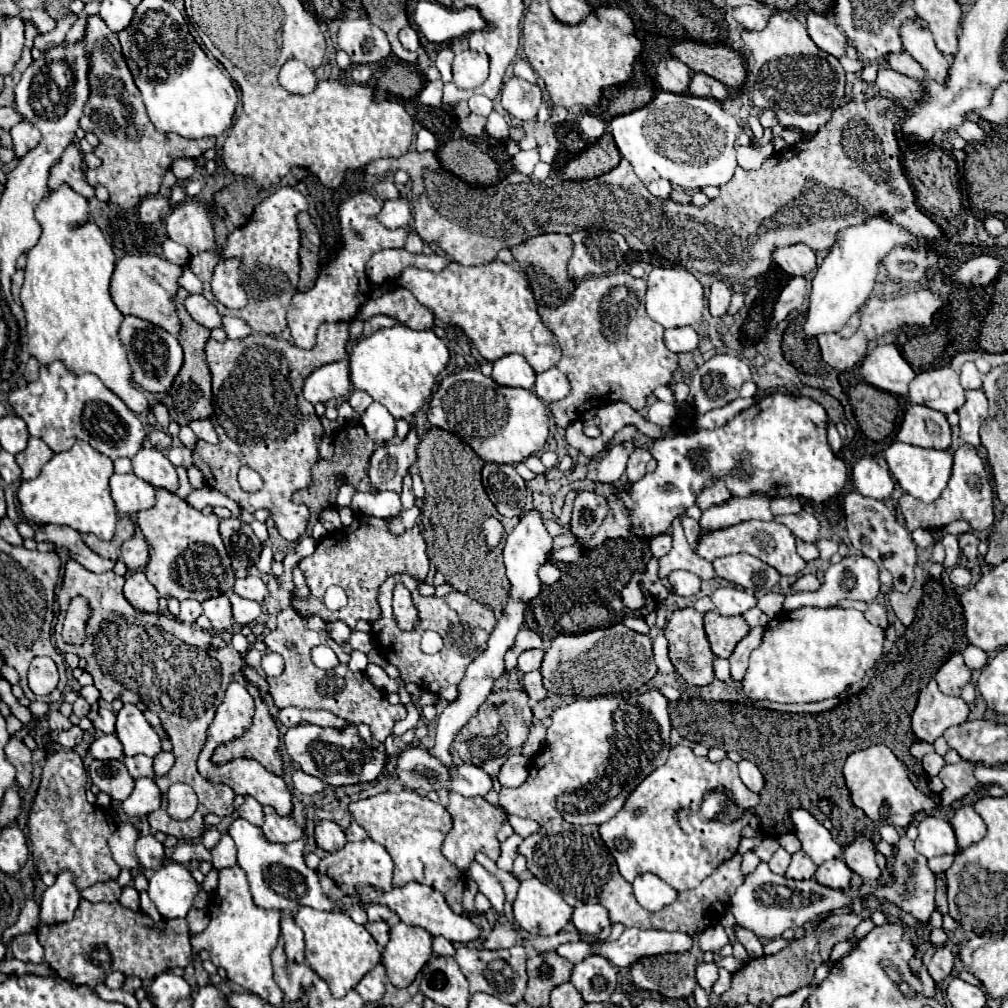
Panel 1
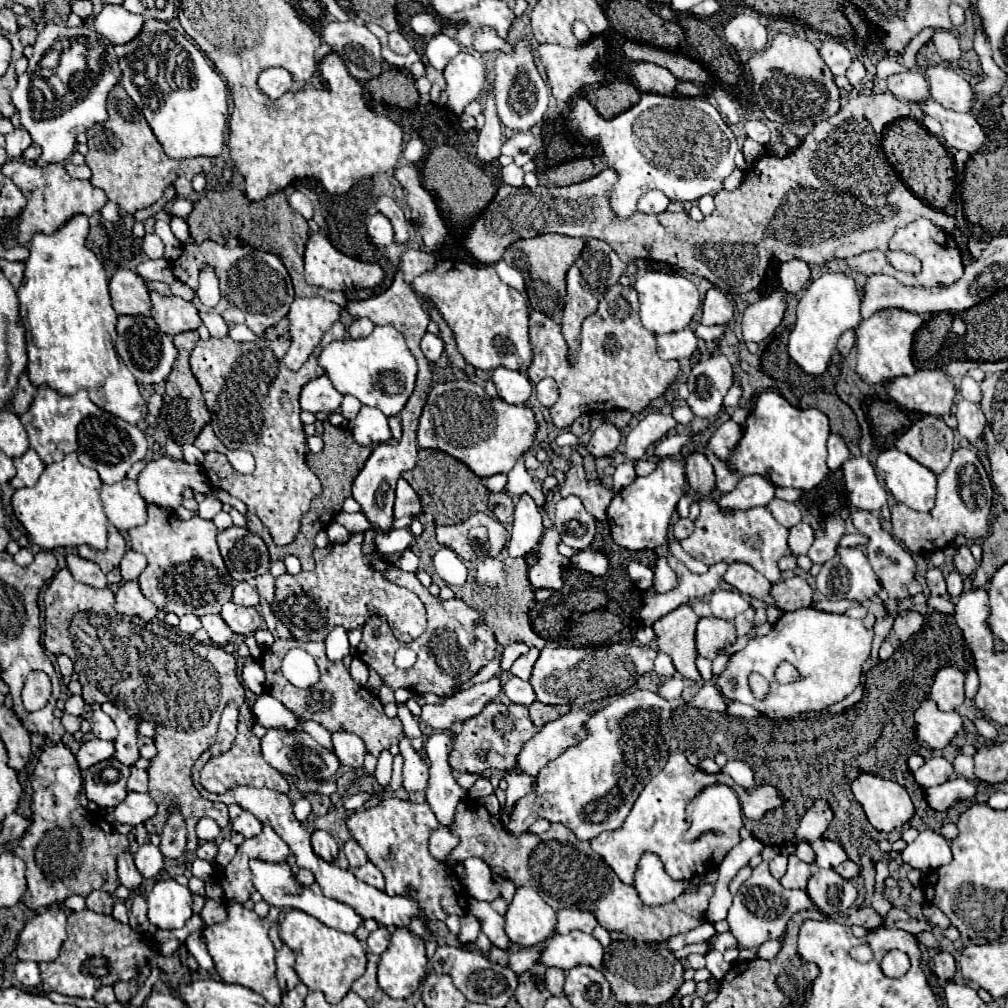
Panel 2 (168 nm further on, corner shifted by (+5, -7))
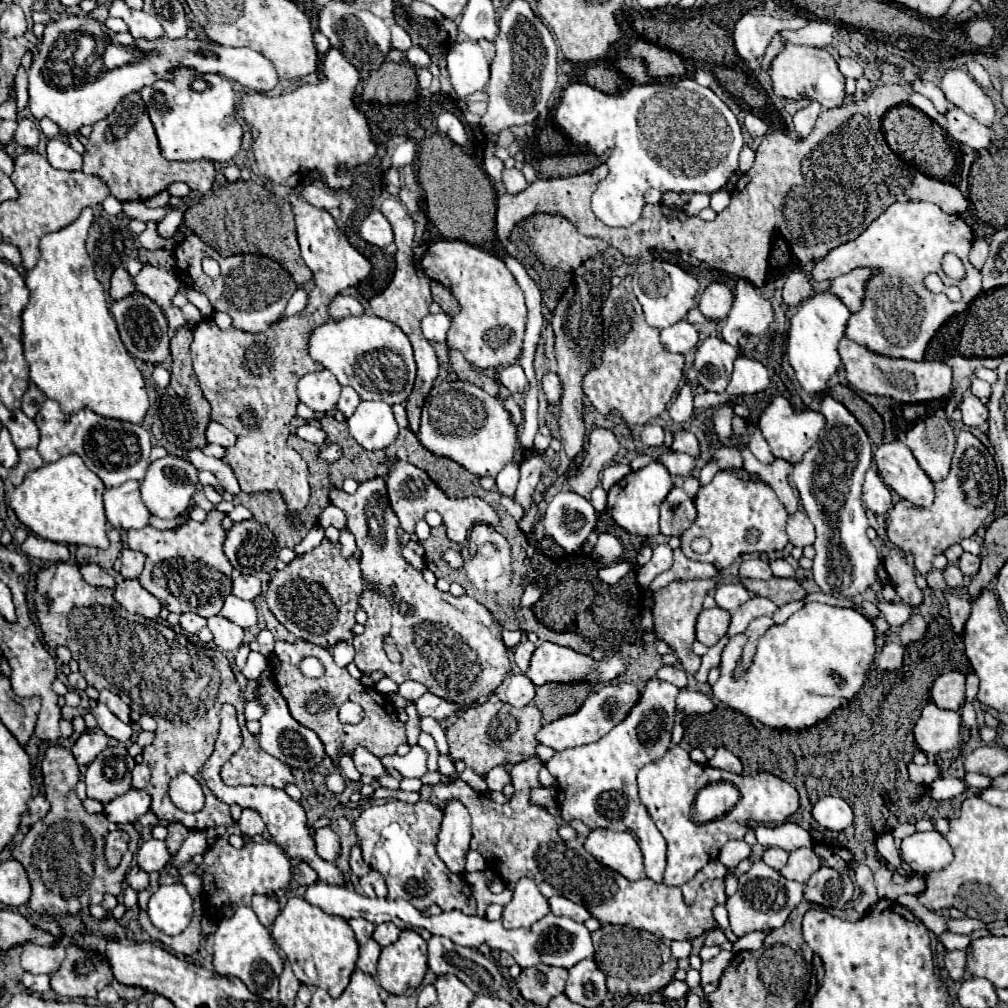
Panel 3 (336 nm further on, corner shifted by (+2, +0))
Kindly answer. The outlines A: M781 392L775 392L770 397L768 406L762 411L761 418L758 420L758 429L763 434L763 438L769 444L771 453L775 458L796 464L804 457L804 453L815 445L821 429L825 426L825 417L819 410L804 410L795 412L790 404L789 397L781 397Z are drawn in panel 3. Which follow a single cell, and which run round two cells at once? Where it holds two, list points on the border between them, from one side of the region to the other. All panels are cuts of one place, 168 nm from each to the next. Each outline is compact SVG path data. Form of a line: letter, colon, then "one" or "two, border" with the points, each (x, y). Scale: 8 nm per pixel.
A: one

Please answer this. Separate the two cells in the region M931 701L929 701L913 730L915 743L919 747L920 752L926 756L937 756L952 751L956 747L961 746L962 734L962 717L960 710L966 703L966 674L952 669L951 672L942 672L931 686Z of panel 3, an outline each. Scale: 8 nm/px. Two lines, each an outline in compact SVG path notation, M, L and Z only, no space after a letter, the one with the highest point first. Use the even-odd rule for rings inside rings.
M952 669L942 672L931 686L931 700L939 709L960 712L966 703L966 674Z
M929 701L913 730L915 743L926 756L937 756L961 746L962 717L958 711L939 709Z

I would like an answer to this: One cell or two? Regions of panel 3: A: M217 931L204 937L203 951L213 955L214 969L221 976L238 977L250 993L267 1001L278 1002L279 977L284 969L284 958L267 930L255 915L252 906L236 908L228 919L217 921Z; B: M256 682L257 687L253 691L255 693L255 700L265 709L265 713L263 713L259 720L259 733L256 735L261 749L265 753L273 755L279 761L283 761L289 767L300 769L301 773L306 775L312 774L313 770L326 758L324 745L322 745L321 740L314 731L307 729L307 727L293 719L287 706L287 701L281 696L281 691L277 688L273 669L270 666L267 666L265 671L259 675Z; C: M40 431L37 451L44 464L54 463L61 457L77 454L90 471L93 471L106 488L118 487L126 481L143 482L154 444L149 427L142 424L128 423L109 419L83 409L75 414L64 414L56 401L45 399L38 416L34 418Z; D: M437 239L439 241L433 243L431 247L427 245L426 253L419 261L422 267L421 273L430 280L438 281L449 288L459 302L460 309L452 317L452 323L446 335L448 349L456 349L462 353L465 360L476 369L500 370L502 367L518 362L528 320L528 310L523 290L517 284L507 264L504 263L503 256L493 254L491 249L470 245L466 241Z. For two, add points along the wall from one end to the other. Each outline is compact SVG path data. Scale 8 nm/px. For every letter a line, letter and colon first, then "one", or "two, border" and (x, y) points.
A: one
B: one
C: one
D: one

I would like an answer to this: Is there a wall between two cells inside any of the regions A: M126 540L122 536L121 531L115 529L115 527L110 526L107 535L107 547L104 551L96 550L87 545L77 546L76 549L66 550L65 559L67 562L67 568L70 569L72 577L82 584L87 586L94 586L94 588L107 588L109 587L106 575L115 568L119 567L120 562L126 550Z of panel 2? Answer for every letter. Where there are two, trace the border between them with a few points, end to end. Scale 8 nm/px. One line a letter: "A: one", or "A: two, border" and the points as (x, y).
A: two, border (75, 549), (79, 555), (93, 561), (105, 575)

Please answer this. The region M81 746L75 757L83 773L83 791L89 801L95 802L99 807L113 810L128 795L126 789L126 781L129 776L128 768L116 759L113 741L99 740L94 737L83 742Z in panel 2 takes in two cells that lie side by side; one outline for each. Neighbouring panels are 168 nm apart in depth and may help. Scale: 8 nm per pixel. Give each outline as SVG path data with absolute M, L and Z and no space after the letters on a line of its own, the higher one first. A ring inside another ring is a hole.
M94 737L83 742L81 746L75 757L79 768L82 770L115 757L115 743L113 741L99 740Z
M116 757L103 760L82 773L83 791L88 800L99 807L113 810L128 795L126 781L129 771Z

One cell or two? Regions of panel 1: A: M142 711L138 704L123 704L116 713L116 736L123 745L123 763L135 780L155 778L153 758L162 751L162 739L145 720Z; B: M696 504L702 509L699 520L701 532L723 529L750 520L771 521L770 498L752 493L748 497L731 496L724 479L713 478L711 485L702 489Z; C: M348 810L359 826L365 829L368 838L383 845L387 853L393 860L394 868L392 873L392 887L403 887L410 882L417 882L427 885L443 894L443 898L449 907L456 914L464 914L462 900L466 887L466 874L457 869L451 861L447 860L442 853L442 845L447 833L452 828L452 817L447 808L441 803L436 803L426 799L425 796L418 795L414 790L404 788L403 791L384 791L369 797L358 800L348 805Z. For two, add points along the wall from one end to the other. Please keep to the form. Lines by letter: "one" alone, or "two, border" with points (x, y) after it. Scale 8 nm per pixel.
A: two, border (124, 756), (141, 753), (152, 758)
B: two, border (731, 497), (719, 504), (711, 504), (702, 510)
C: one

